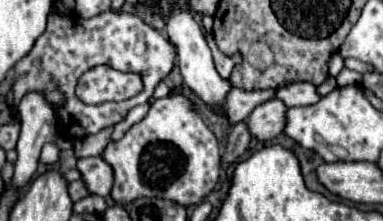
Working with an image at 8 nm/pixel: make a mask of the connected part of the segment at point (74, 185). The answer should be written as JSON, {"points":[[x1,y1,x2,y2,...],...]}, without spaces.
{"points":[[76,180,76,182,70,182,70,196,72,196,72,200,74,202,78,202,78,200,82,200,82,198,86,198,90,192,86,190,86,184,82,182,82,180]]}

